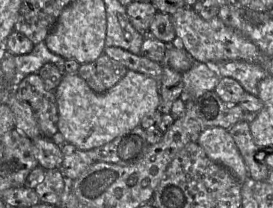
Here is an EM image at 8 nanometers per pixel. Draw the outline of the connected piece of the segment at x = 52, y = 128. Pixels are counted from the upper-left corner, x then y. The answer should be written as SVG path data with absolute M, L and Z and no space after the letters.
M32 73L21 81L17 94L32 107L42 136L52 139L58 132L58 103L55 91L47 90L39 74Z

